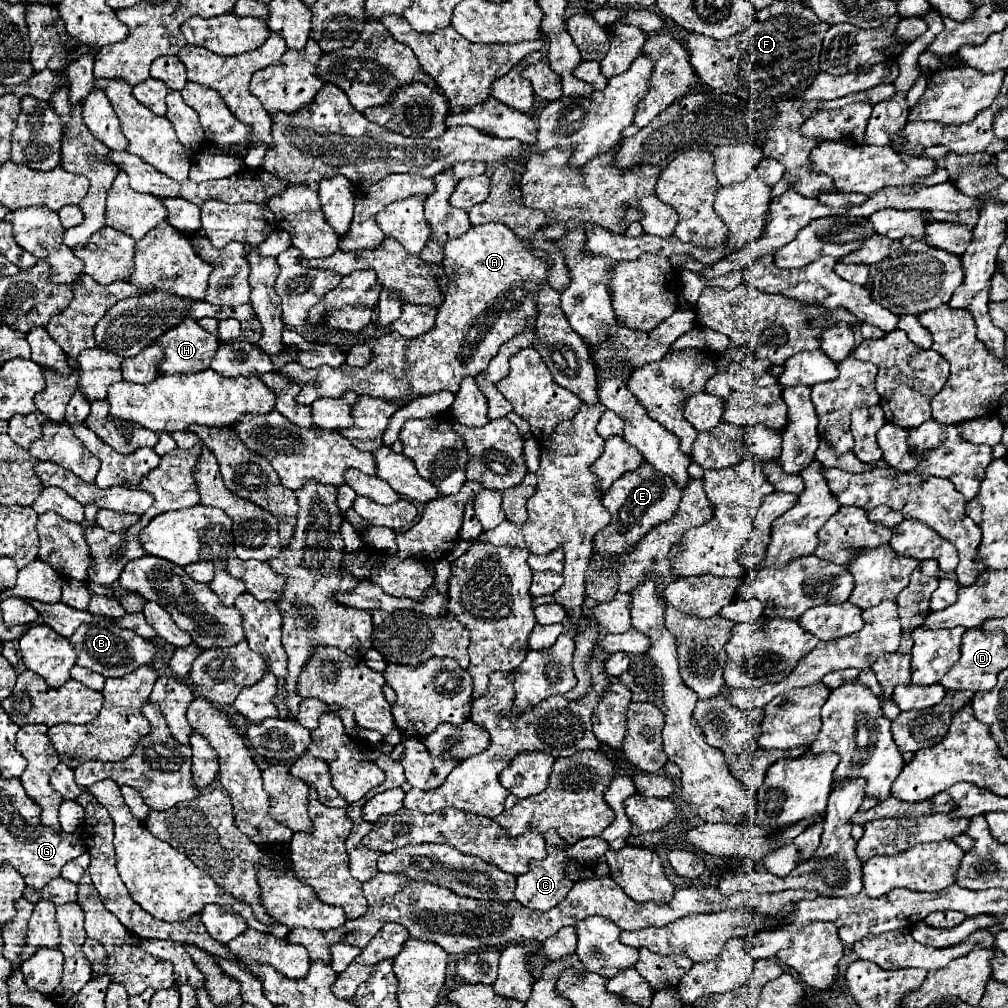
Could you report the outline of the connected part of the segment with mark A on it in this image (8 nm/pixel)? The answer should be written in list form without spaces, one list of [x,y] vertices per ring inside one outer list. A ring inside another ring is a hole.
[[[502,223],[472,225],[464,235],[450,239],[444,247],[442,267],[448,273],[450,285],[444,303],[438,307],[434,329],[414,339],[404,339],[402,335],[396,335],[396,331],[380,335],[374,341],[372,361],[362,369],[350,365],[342,365],[338,369],[304,369],[298,363],[288,363],[288,367],[278,373],[288,375],[292,381],[302,385],[302,391],[296,397],[302,405],[310,405],[320,397],[338,399],[348,391],[386,401],[432,395],[442,389],[456,393],[460,389],[460,379],[482,373],[490,359],[498,353],[500,345],[524,331],[528,319],[538,317],[536,299],[540,285],[546,283],[546,279],[550,279],[548,283],[558,291],[568,287],[568,267],[560,251],[556,251],[556,241],[562,235],[566,235],[564,225],[556,225],[548,227],[548,231],[540,229],[532,241],[522,241]],[[528,243],[548,251],[554,259],[552,269],[532,255]]]

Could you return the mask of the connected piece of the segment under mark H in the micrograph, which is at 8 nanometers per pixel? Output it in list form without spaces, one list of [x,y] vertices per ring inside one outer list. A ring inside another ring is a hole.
[[[184,319],[178,327],[170,329],[168,333],[164,333],[158,341],[156,341],[162,349],[166,359],[160,363],[160,375],[170,375],[170,373],[196,373],[200,369],[208,369],[212,355],[216,353],[216,347],[220,345],[220,341],[216,339],[216,335],[204,331],[194,319]]]

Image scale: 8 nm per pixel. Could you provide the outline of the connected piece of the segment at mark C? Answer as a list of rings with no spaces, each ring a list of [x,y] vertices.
[[[550,851],[544,861],[532,861],[526,875],[516,877],[516,899],[532,911],[548,911],[556,907],[572,889],[572,881],[564,873],[566,851]]]

